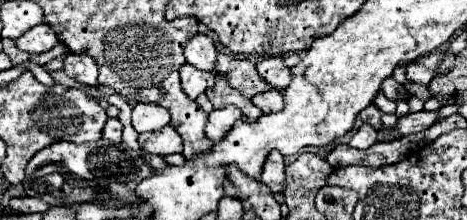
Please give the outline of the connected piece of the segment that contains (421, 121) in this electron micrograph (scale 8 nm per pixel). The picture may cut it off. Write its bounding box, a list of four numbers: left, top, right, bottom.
[394,112,440,138]

